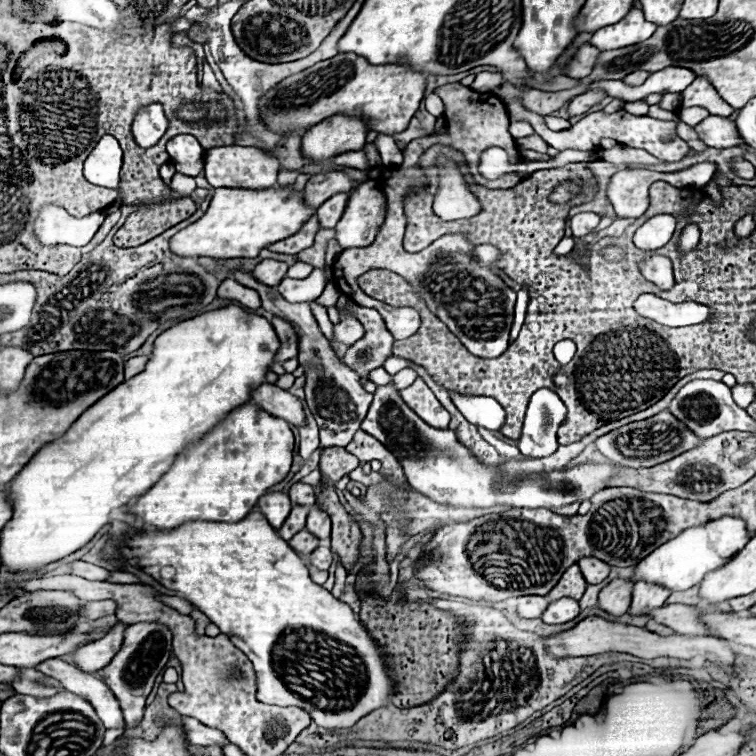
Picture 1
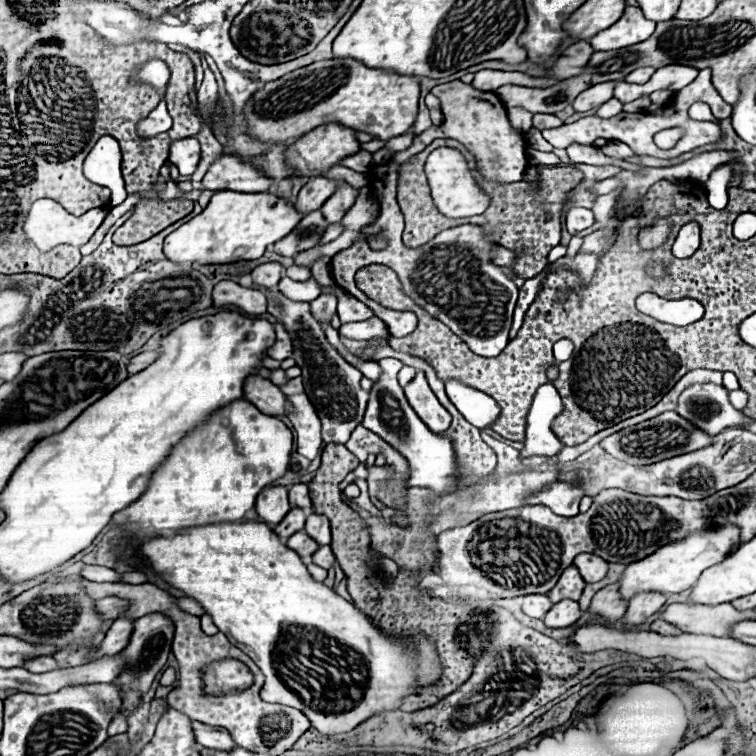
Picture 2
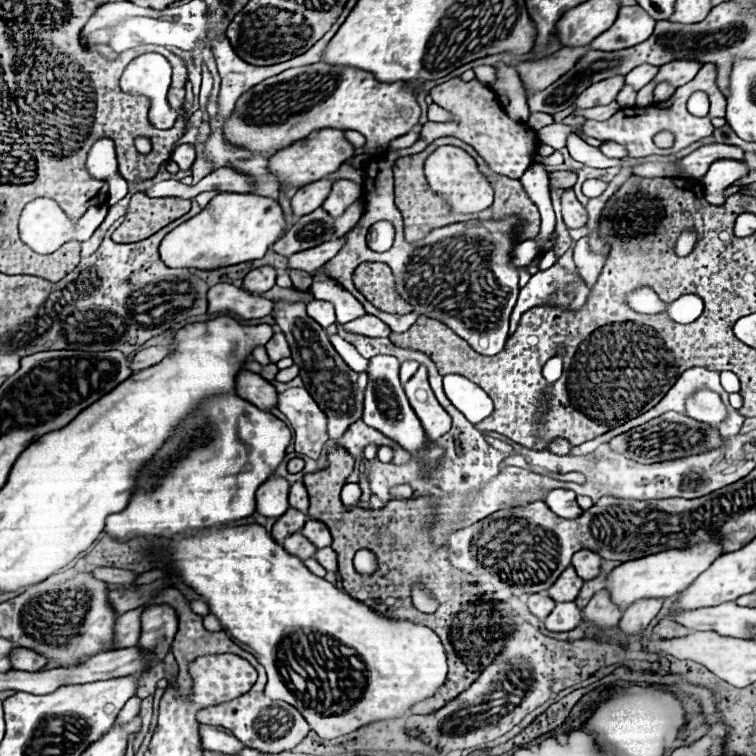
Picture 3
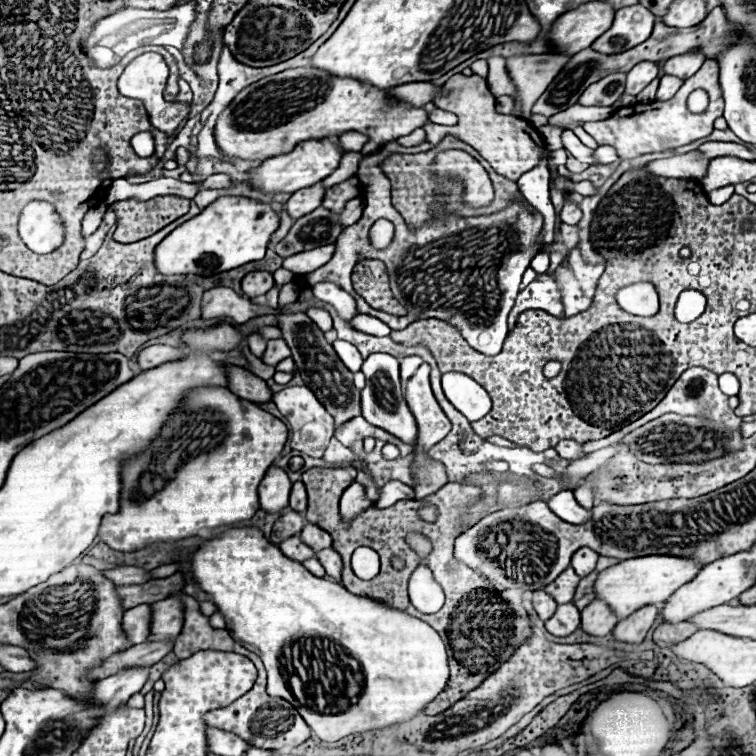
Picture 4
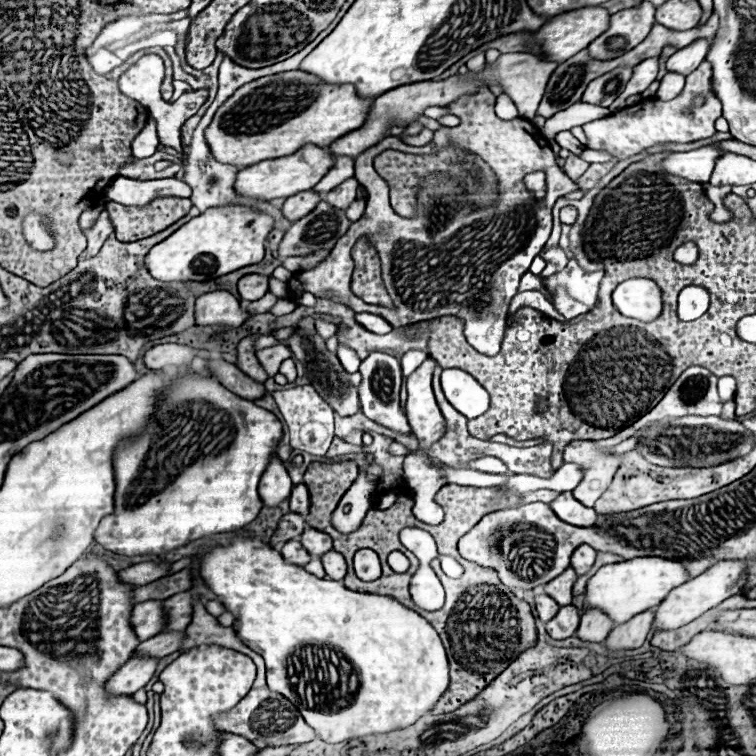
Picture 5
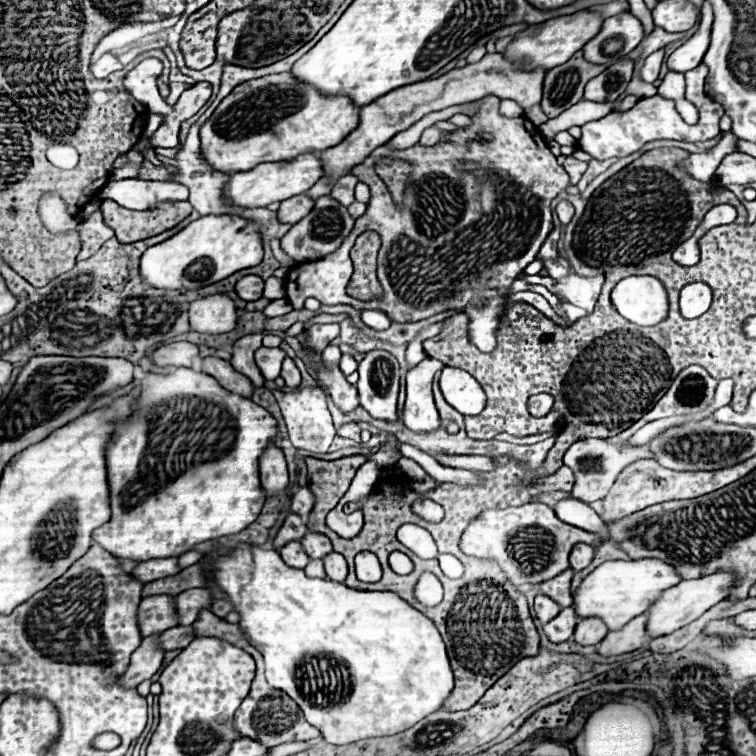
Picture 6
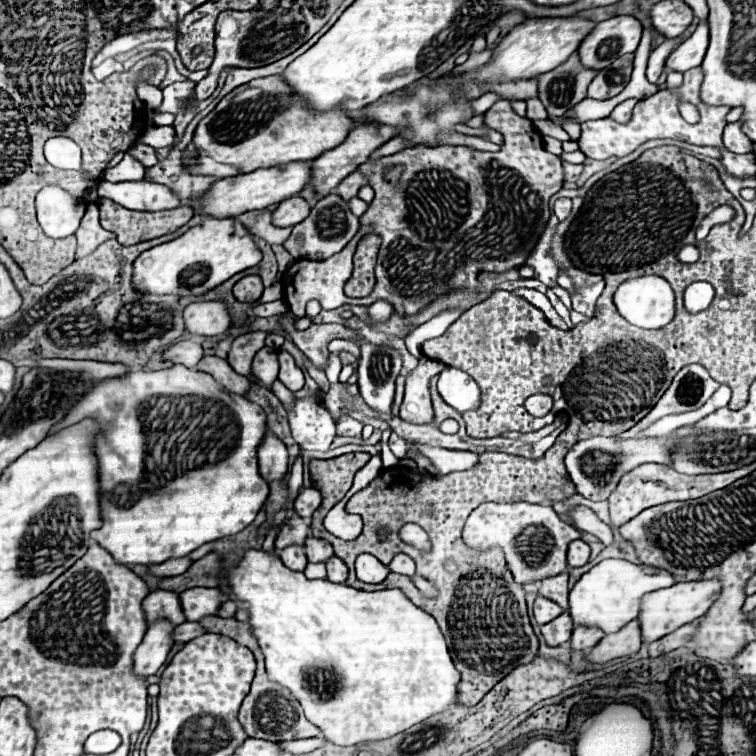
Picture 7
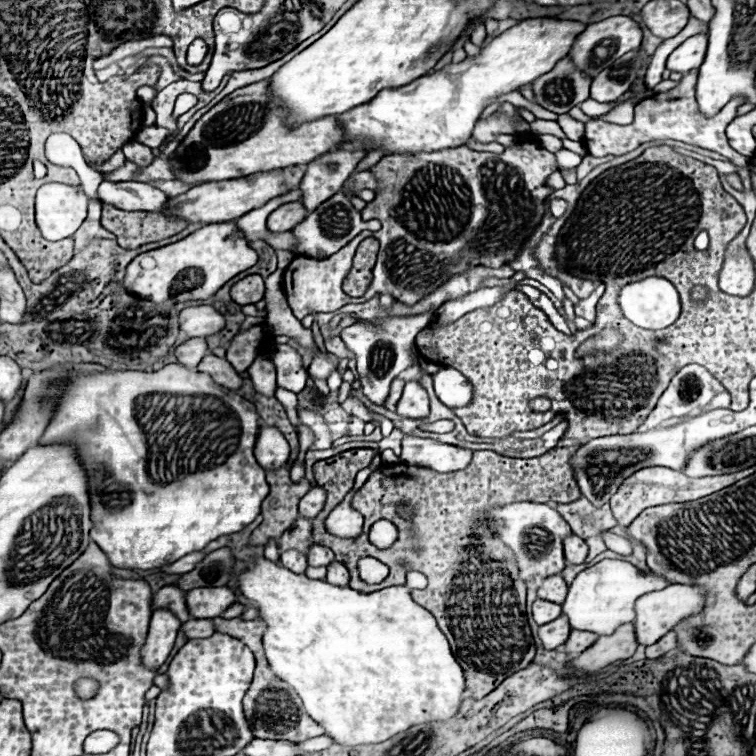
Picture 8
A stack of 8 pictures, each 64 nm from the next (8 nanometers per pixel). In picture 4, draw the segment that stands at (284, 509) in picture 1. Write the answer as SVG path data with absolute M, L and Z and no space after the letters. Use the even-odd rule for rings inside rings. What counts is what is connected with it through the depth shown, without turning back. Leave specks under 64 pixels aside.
M272 466L264 480L258 486L258 496L260 496L260 506L266 512L280 512L282 508L288 506L288 496L290 496L290 488L292 482L288 478L288 474L278 468Z

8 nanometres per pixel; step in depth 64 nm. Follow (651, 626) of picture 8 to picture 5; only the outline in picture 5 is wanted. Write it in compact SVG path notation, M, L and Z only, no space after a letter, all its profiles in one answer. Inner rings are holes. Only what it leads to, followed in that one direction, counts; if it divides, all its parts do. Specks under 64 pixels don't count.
M722 560L718 564L714 564L712 568L708 568L704 574L688 580L686 584L680 584L678 588L672 588L672 592L654 608L654 630L676 630L692 620L696 620L698 616L702 616L706 610L718 606L720 602L724 602L730 596L740 594L742 586L746 584L746 566L738 560Z

